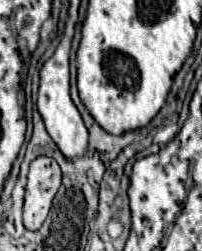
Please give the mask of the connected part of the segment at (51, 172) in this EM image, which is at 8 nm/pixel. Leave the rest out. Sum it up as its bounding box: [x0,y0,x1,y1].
[22,156,62,231]

